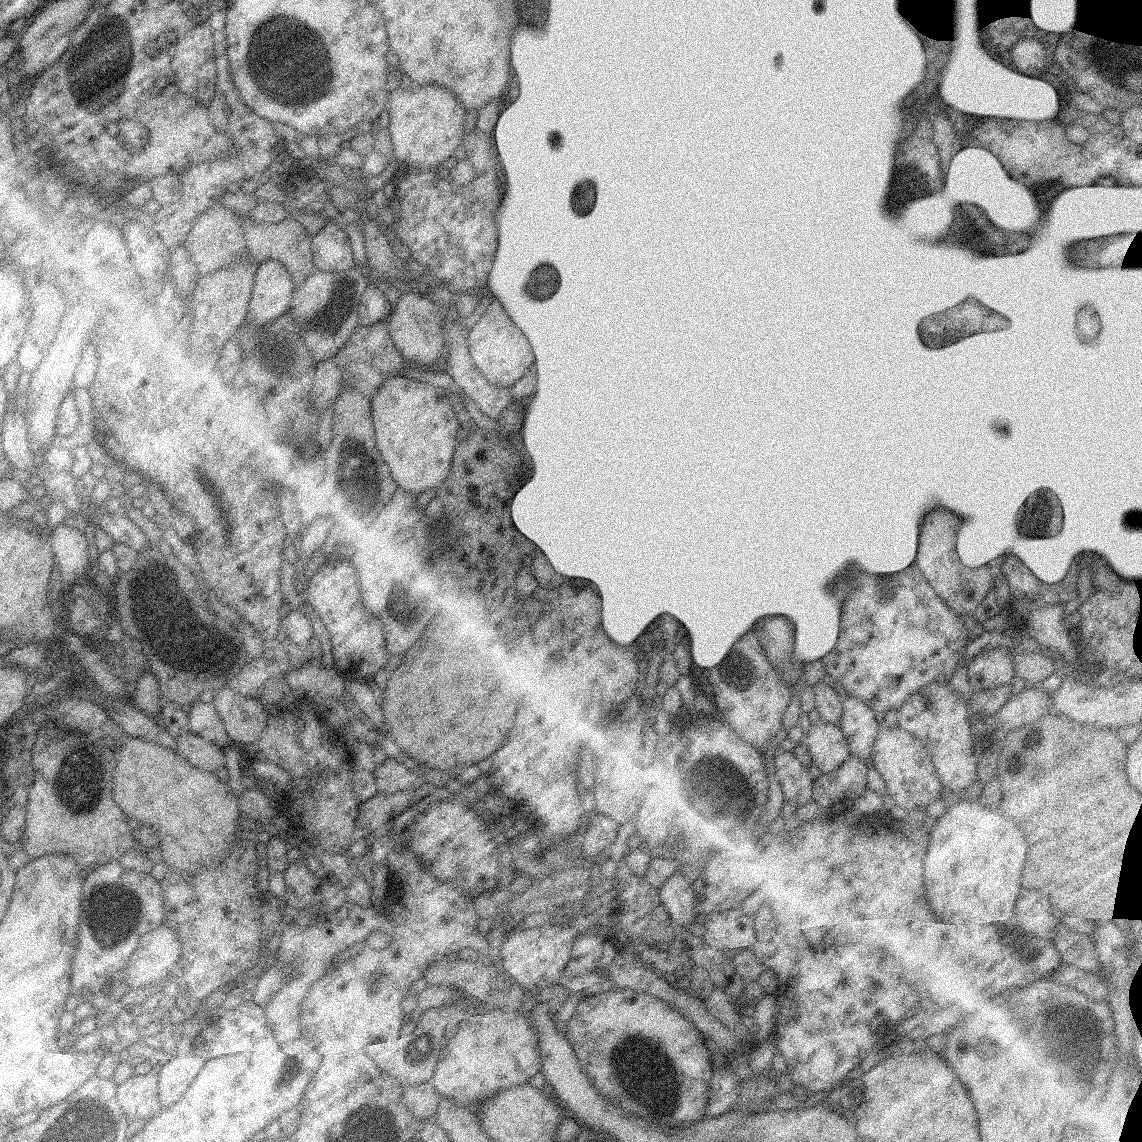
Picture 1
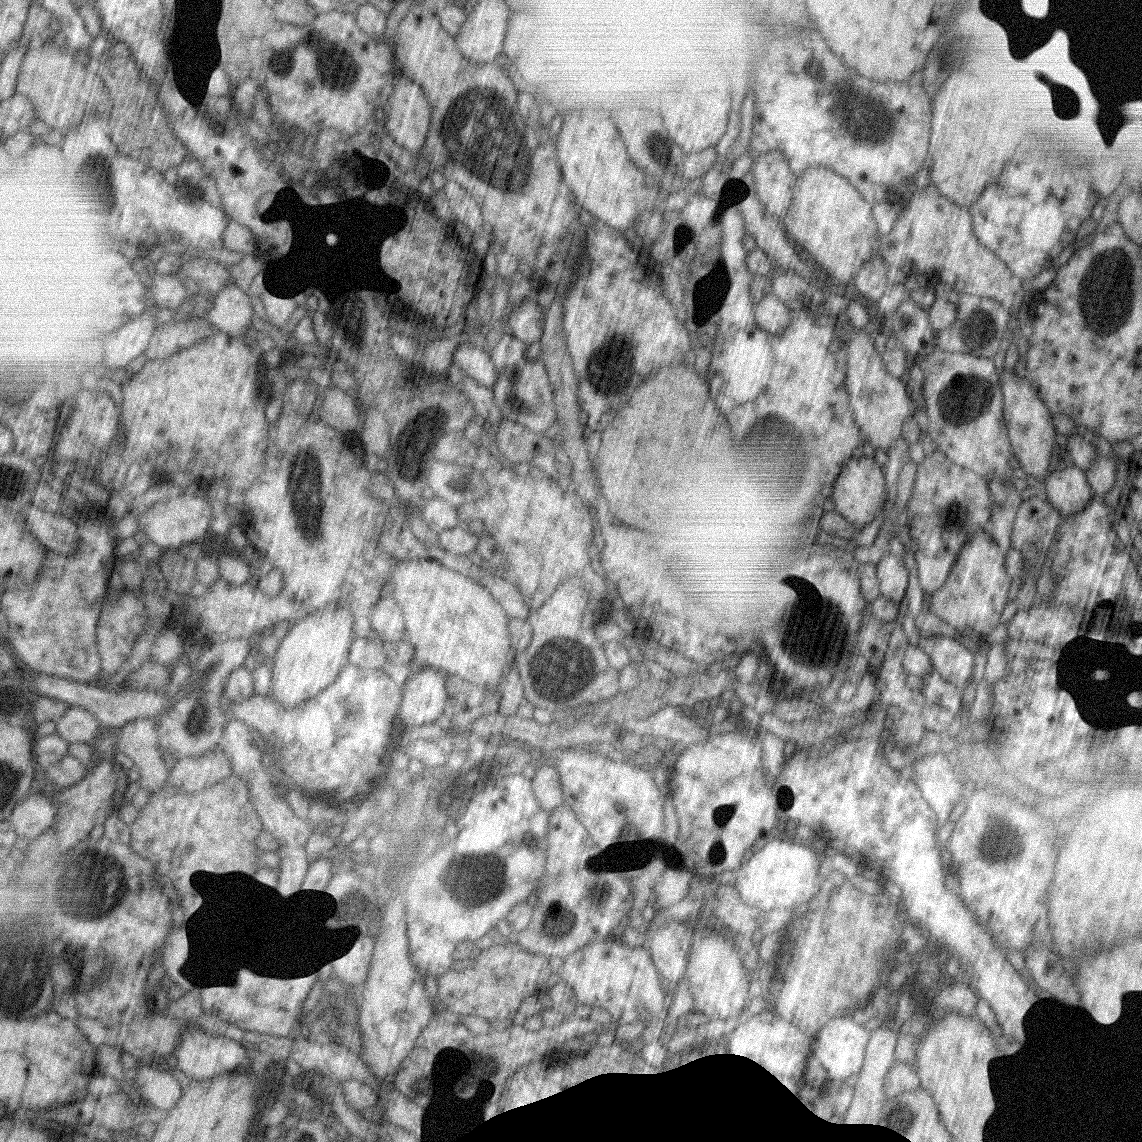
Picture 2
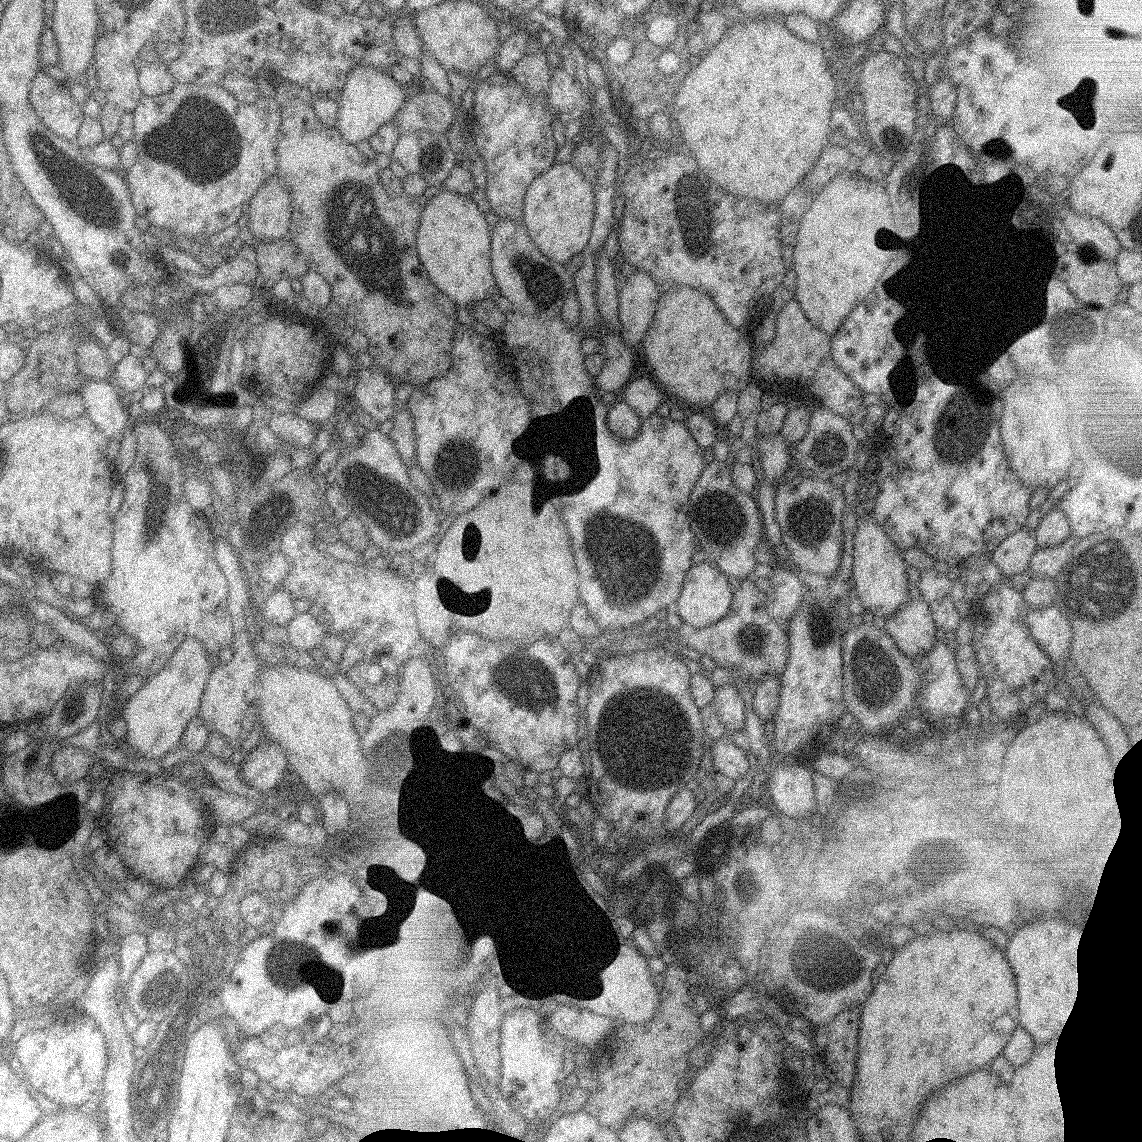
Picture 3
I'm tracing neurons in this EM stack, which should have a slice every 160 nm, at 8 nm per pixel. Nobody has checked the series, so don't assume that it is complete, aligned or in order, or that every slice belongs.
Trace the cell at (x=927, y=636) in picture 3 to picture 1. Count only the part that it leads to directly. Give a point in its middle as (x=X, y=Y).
(x=825, y=743)

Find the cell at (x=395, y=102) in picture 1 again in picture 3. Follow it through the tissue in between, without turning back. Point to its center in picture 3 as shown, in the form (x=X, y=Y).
(x=458, y=34)

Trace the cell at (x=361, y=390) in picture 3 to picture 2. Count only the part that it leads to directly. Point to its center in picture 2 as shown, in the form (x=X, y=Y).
(x=524, y=323)

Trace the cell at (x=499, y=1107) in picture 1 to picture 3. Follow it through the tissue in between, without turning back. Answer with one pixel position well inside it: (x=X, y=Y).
(x=611, y=980)

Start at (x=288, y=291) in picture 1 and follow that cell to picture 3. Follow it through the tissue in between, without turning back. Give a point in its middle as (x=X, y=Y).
(x=368, y=100)

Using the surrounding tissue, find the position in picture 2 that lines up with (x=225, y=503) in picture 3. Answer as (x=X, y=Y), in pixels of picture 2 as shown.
(x=380, y=422)

